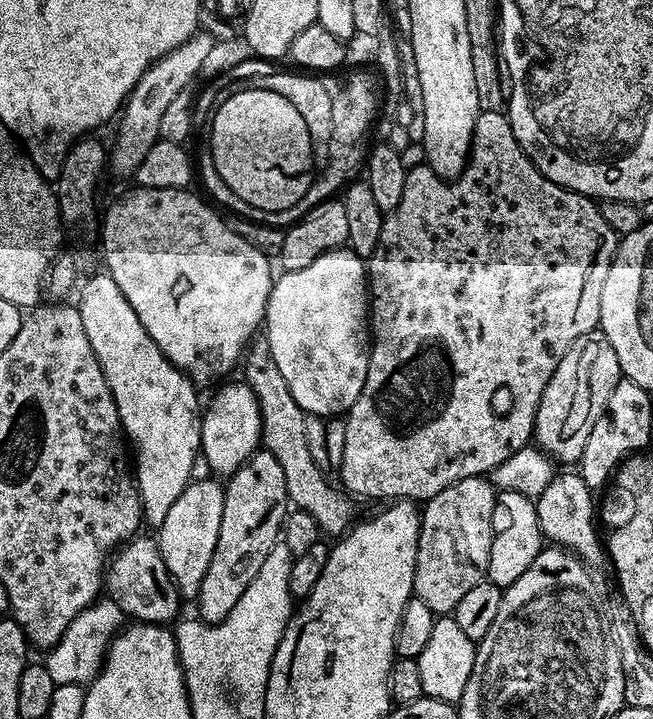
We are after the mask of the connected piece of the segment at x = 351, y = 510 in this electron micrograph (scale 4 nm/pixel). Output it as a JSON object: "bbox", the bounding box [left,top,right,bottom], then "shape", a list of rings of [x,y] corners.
{"bbox":[242,338,355,535],"shape":[[[257,338],[252,341],[242,360],[243,368],[243,383],[252,388],[262,414],[263,447],[274,454],[274,458],[278,458],[278,463],[286,473],[289,501],[297,509],[314,516],[321,533],[343,535],[355,523],[355,499],[335,483],[332,485],[330,481],[324,480],[324,472],[320,469],[323,467],[314,458],[314,454],[310,454],[310,446],[306,442],[306,413],[300,409],[298,402],[294,402],[294,394],[290,394],[290,386],[286,386],[286,378],[282,378],[282,370],[278,370],[274,362],[267,339]]]}

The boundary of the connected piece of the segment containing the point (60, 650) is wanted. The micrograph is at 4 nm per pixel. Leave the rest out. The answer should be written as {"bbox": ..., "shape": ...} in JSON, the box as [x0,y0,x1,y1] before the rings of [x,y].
{"bbox":[46,598,125,686],"shape":[[[101,598],[91,604],[70,626],[66,626],[66,634],[54,647],[47,649],[46,663],[50,670],[50,678],[57,684],[83,684],[85,686],[96,679],[104,663],[106,649],[112,643],[113,636],[125,627],[124,611],[107,598]]]}

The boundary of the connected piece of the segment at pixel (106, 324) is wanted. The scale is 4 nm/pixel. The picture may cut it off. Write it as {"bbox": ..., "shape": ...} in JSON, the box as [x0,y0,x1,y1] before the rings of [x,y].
{"bbox":[78,274,202,526],"shape":[[[107,274],[92,276],[83,281],[79,289],[78,307],[82,314],[82,326],[86,326],[86,338],[90,338],[90,346],[94,346],[94,354],[102,366],[106,382],[116,401],[116,409],[120,415],[120,426],[124,430],[127,443],[134,449],[134,475],[136,487],[140,489],[140,507],[145,525],[159,526],[167,516],[184,488],[193,479],[192,467],[201,455],[200,450],[200,418],[202,400],[196,397],[197,385],[189,380],[184,372],[179,372],[171,362],[154,346],[154,338],[146,334],[142,322],[138,322],[138,314],[134,314],[134,306],[126,302],[122,290],[118,290],[118,282]]]}

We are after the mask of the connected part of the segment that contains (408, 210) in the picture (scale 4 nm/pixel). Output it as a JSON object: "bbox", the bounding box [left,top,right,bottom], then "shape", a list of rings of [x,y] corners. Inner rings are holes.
{"bbox":[339,111,618,502],"shape":[[[480,111],[478,118],[474,122],[472,151],[468,153],[468,164],[464,168],[464,173],[461,176],[457,176],[456,179],[443,180],[427,162],[418,165],[416,168],[409,168],[406,174],[406,186],[402,190],[402,202],[398,202],[398,206],[393,212],[385,215],[382,222],[382,234],[378,234],[378,246],[374,250],[374,254],[367,257],[366,260],[368,291],[370,293],[368,373],[366,374],[366,382],[362,386],[362,394],[358,394],[354,406],[348,409],[346,413],[348,421],[344,424],[344,449],[340,452],[341,481],[339,480],[339,483],[356,498],[369,496],[372,500],[385,499],[384,501],[388,502],[427,502],[430,498],[434,498],[434,494],[442,494],[442,490],[446,490],[446,486],[454,486],[454,482],[458,482],[462,478],[470,478],[471,476],[487,477],[493,469],[502,466],[502,462],[506,462],[506,458],[510,458],[510,454],[529,447],[530,441],[533,439],[536,431],[536,415],[538,414],[538,402],[542,398],[542,390],[546,390],[546,382],[550,382],[550,378],[554,374],[558,362],[562,362],[562,354],[566,354],[566,350],[570,350],[570,346],[574,346],[574,342],[578,338],[588,336],[592,332],[597,331],[600,322],[600,311],[602,310],[602,285],[606,283],[606,274],[610,270],[613,258],[616,257],[617,243],[618,233],[610,226],[610,222],[606,222],[606,218],[602,218],[599,203],[593,197],[583,196],[581,192],[571,192],[571,190],[562,187],[560,184],[550,182],[536,169],[536,165],[533,164],[530,157],[522,150],[518,138],[514,138],[512,123],[508,121],[508,117],[504,112]],[[503,384],[512,391],[512,405],[509,406],[508,413],[505,416],[496,416],[495,410],[492,409],[492,395]]]}

